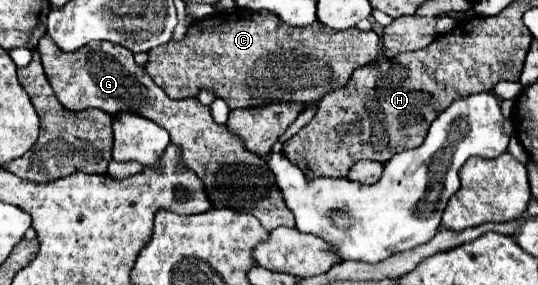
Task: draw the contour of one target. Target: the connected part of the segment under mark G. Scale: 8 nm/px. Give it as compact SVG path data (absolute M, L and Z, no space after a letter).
M44 35L40 39L38 53L42 55L46 77L58 101L68 111L96 107L110 115L128 111L156 121L170 133L172 143L182 147L182 165L196 171L196 175L204 181L214 207L252 213L268 231L280 225L294 227L294 215L286 207L266 159L250 153L226 125L216 125L210 109L198 99L170 99L162 89L158 89L146 69L136 65L134 55L126 47L108 41L92 41L76 53L62 53L50 37Z

